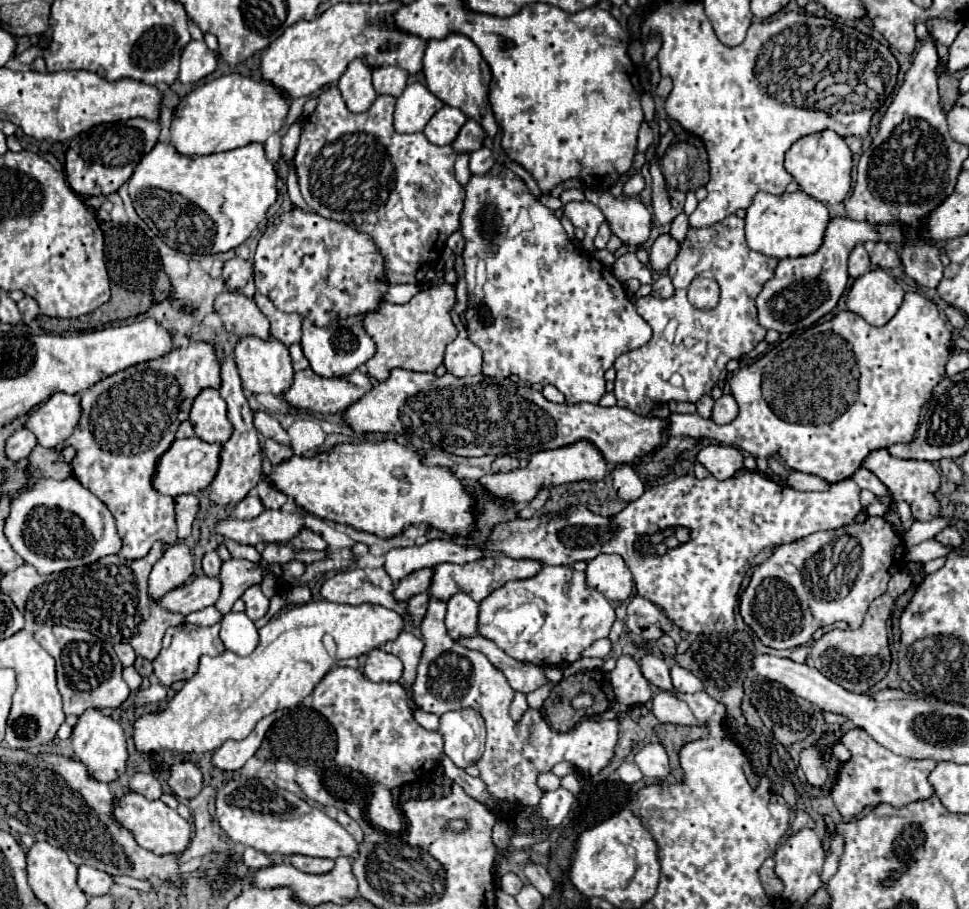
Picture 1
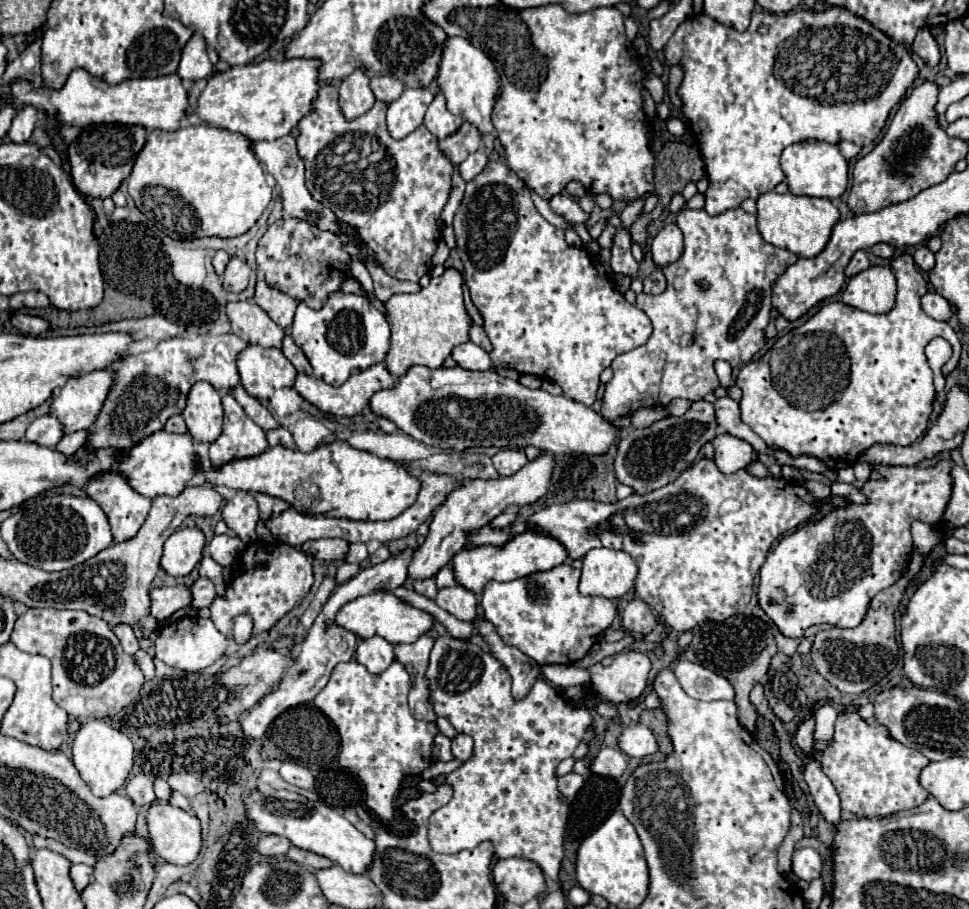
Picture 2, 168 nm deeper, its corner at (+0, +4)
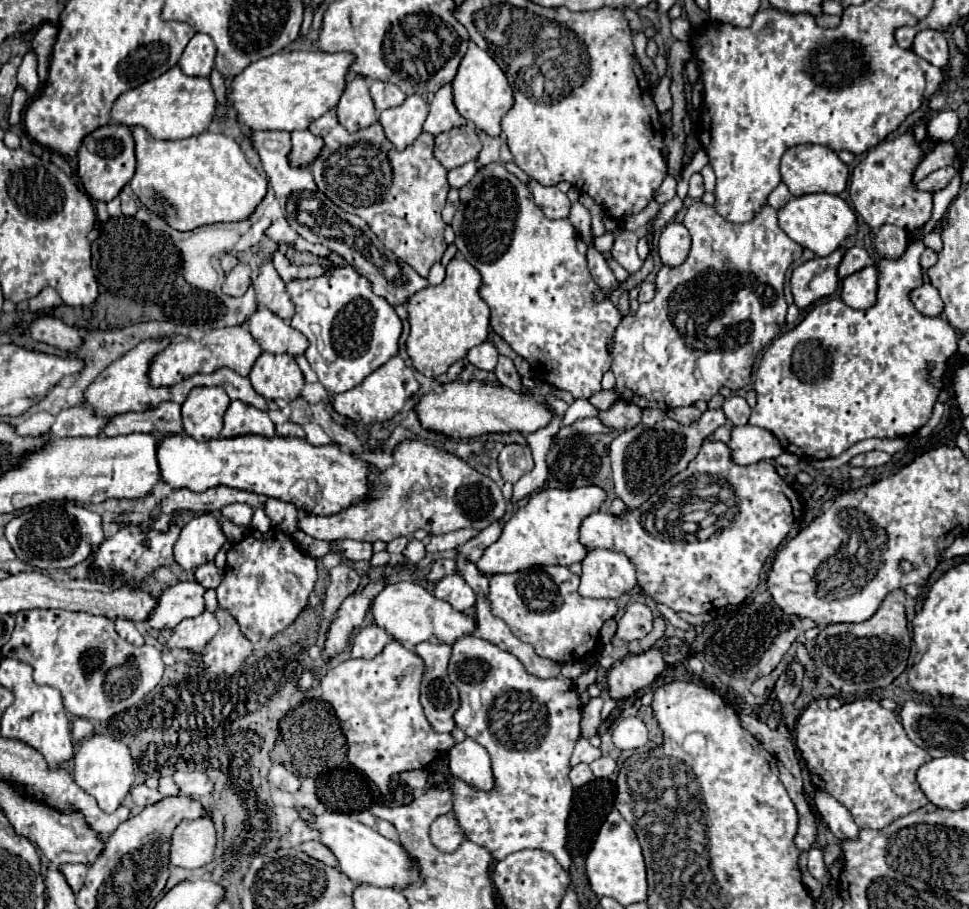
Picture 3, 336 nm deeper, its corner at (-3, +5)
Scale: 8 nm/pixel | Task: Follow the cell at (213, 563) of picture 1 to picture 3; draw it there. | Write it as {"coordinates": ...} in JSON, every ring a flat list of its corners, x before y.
{"coordinates":[[212,561,204,563,196,569,196,581,202,583,206,589,216,589,222,581,222,569,218,569]]}

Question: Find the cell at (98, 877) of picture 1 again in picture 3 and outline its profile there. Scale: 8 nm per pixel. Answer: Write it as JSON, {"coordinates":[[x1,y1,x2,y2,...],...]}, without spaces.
{"coordinates":[[68,863,68,865,62,865,60,871,64,873,68,885,72,887,74,893,78,893,82,889,82,883,84,883,84,877,86,877,86,871,88,871,88,865,84,863]]}

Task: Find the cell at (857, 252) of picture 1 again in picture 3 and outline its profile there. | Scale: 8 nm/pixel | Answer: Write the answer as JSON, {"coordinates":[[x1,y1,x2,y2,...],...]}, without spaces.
{"coordinates":[[852,247,852,249,846,251,846,255,844,255,844,259,842,259,840,267,838,267,838,277,846,279,848,275,852,275,852,273,864,269,864,267,870,267,870,265,874,265,874,263,872,263,870,255,866,253,866,249]]}

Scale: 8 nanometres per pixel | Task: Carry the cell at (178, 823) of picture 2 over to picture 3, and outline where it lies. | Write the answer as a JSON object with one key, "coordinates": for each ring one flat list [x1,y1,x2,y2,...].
{"coordinates":[[210,817,184,819,178,823,170,841,170,863,184,869,196,869,212,861,216,831]]}

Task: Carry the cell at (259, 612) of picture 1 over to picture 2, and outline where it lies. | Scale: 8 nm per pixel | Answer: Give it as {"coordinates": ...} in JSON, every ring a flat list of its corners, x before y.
{"coordinates":[[253,542,249,544,235,566,235,576,231,576,225,596,217,596,210,608,210,619,221,634,233,638,233,618,249,616,253,620,251,636,259,636,271,630,287,612,297,608,301,600,309,594,313,584,313,570,307,554,299,548,291,548,289,544,265,544]]}

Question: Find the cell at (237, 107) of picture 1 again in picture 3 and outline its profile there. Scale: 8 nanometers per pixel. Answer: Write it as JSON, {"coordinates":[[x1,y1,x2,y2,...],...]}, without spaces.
{"coordinates":[[290,51,290,53,274,53,264,57,252,65,248,65,242,73,238,73,226,91,228,107,236,109,238,121,242,127,254,131,296,131,308,129,308,125,322,117,330,107,334,107,346,87,344,77,348,73,352,55,346,53,324,53,324,51]]}

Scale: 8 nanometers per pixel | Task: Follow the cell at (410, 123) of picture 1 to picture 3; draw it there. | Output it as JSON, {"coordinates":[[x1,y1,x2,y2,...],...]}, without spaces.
{"coordinates":[[410,95,398,107,380,113,378,121,384,127,386,137,396,149,406,149,420,133,428,115,428,103,422,95]]}

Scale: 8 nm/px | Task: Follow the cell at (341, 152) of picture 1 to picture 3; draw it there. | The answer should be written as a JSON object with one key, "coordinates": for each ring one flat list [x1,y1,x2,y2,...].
{"coordinates":[[336,107,318,117,308,127,322,137,324,147,312,161,318,189,340,209,358,215,368,223,376,237,404,263,408,263,420,277,428,277,430,267,442,259,446,251,440,211,446,205,448,169,434,157,434,135,422,133,410,147,398,151,384,135,376,121,370,127,348,133,336,115]]}

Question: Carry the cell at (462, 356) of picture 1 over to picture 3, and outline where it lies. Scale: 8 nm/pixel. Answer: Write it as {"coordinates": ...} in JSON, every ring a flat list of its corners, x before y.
{"coordinates":[[484,341,484,343,476,345,476,347,472,347,472,349,468,351,466,359,468,359,474,367,478,367,478,369,482,369,482,371,494,371,496,361,498,361,498,351,494,349,492,343]]}

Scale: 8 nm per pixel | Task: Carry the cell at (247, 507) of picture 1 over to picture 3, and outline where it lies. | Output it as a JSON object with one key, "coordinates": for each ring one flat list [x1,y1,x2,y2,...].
{"coordinates":[[232,503,222,509,222,517,226,517,228,521,232,521,234,525,244,527,244,529,250,529,252,515,254,515,254,509,246,503]]}

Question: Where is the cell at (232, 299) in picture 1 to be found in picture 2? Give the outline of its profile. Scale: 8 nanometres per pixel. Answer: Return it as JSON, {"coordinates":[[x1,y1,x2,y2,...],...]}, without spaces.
{"coordinates":[[253,300,227,304,227,316,233,334,237,334,247,344,257,344,263,348,281,348,285,330,279,328]]}

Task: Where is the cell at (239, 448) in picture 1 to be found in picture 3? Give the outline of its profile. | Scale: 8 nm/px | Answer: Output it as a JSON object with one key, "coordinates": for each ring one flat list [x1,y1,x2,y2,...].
{"coordinates":[[232,401,224,415,224,429,220,437,232,439,242,435,274,437,274,423,266,411,258,411,256,407,250,407,242,401]]}

